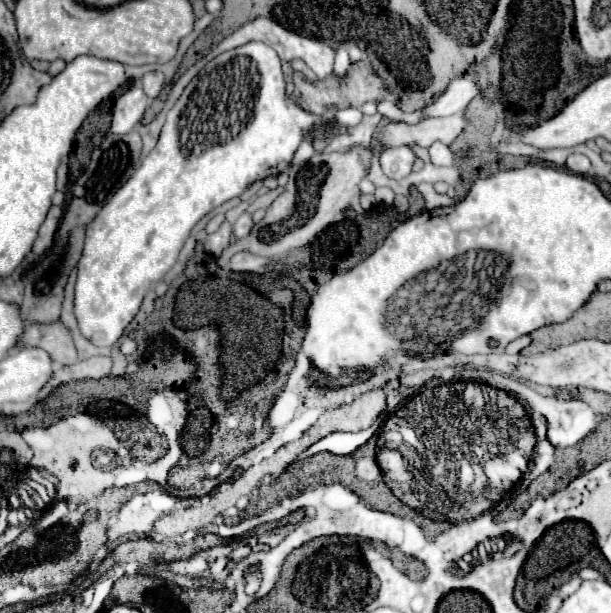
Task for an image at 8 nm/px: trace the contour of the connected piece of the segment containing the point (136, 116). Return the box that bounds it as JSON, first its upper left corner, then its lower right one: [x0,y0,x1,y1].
[108,86,150,134]

